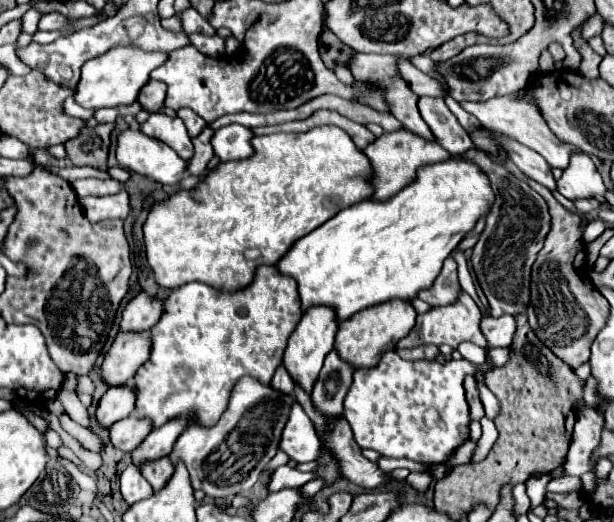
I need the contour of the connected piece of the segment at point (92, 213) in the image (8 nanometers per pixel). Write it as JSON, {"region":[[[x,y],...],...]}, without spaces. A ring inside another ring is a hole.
{"region":[[[126,190],[118,192],[116,196],[106,196],[106,198],[82,198],[80,204],[82,204],[82,210],[90,222],[92,220],[98,222],[98,220],[106,220],[106,218],[124,220],[130,210]]]}

